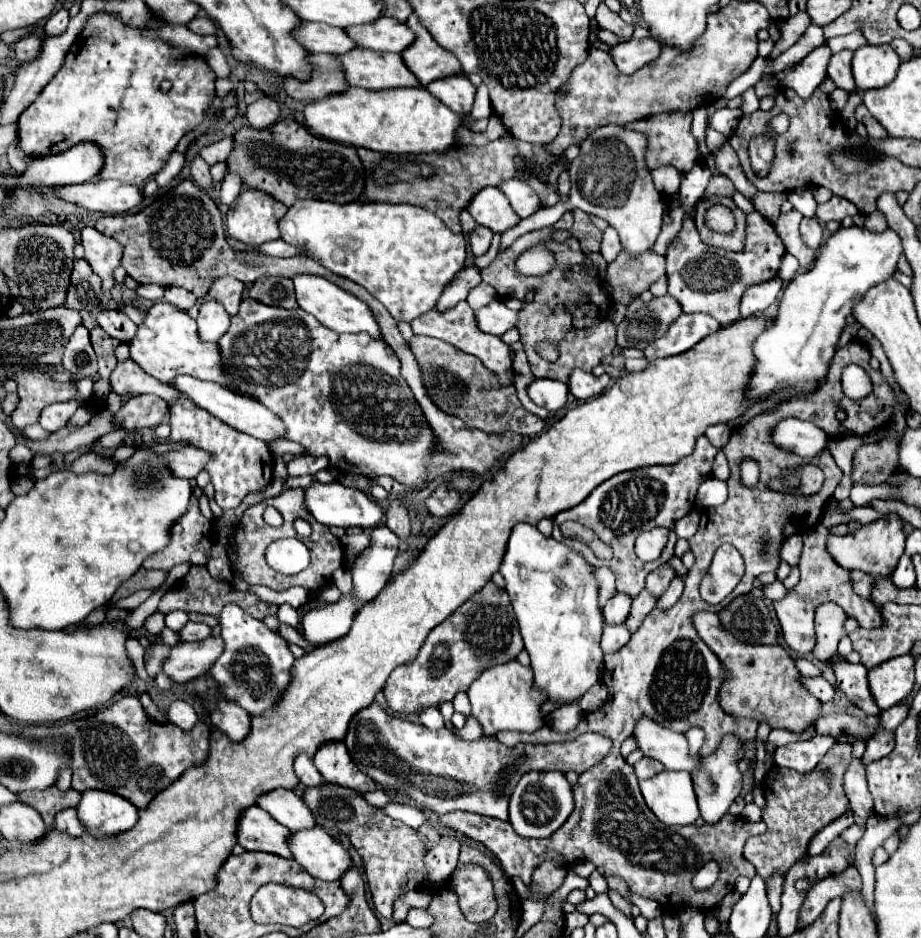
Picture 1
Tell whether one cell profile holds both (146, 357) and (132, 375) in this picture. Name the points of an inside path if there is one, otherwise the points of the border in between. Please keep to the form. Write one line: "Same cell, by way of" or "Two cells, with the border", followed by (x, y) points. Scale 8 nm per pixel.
Two cells, with the border (130, 358), (145, 373), (152, 375), (162, 384), (166, 383), (166, 386), (172, 386)

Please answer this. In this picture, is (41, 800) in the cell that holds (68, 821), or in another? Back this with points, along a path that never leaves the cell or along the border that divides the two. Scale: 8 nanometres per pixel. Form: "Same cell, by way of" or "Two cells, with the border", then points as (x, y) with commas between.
Two cells, with the border (54, 828), (54, 820), (58, 812), (63, 812), (64, 810), (67, 810), (67, 807), (77, 806)

